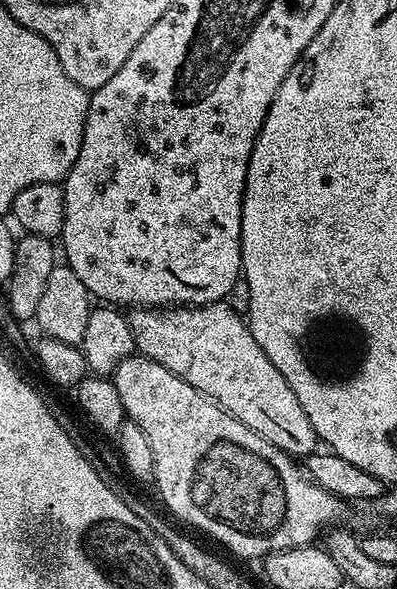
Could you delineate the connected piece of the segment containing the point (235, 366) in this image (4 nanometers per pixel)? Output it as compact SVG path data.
M215 301L212 305L176 305L174 307L135 307L126 314L129 327L135 336L135 348L142 356L161 363L173 375L189 383L204 397L212 398L226 413L232 413L238 421L245 423L261 439L269 439L283 453L302 459L316 452L317 438L309 415L297 403L293 387L285 383L285 375L269 363L269 355L261 351L257 339L253 339L244 314L231 308L227 303Z

